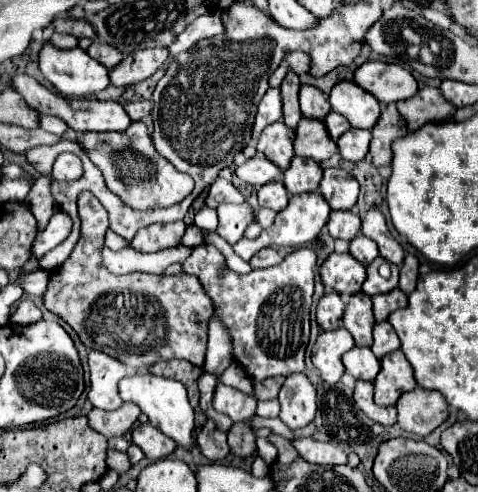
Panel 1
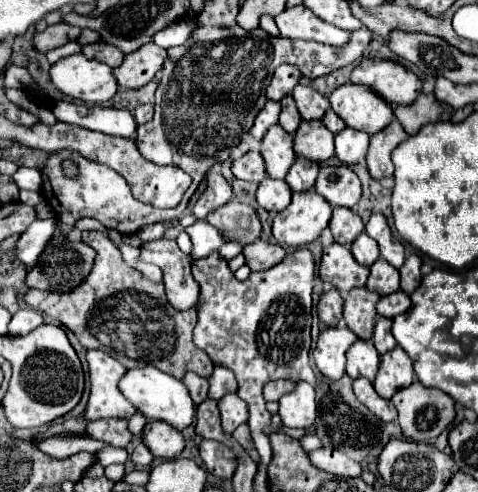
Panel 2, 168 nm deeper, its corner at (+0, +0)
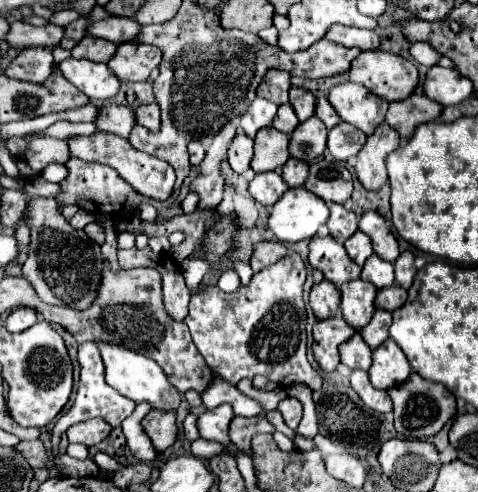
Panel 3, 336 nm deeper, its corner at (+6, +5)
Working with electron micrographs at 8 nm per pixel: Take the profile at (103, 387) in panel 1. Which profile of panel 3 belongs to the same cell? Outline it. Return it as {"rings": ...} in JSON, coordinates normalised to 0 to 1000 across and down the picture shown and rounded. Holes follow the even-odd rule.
{"rings":[[[197,695],[167,699],[167,707],[163,707],[163,736],[167,736],[167,776],[163,776],[163,797],[159,797],[155,821],[146,825],[146,833],[109,870],[107,902],[111,927],[121,925],[119,911],[130,878],[138,878],[151,862],[176,858],[176,854],[188,854],[188,850],[213,850],[234,870],[243,870],[243,866],[251,866],[259,858],[259,850],[268,850],[280,837],[280,825],[285,825],[276,813],[259,809],[255,801],[247,801],[238,789],[230,789],[222,780],[222,772],[218,772],[218,740],[209,732],[209,715],[201,711]]]}

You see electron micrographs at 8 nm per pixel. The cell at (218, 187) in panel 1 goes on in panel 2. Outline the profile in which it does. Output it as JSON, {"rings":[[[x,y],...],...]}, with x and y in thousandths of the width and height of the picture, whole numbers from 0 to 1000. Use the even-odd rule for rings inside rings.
{"rings":[[[452,339],[444,343],[444,356],[439,352],[431,356],[431,364],[435,364],[435,380],[406,417],[406,437],[414,445],[427,445],[435,433],[452,429],[456,421],[464,421],[490,404],[481,372],[464,360],[464,352]]]}

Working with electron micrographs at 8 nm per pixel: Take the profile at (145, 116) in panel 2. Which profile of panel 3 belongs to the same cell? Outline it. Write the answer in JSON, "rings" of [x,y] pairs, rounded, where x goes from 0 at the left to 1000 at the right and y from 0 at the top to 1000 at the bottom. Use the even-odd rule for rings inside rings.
{"rings":[[[301,211],[285,220],[285,244],[293,256],[326,268],[335,260],[335,220],[331,211]]]}

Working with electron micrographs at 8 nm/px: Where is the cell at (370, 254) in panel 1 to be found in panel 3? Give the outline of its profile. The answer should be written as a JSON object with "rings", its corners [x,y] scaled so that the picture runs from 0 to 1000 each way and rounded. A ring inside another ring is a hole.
{"rings":[[[749,467],[736,484],[728,484],[728,492],[720,496],[720,504],[724,504],[728,520],[732,520],[749,541],[757,541],[757,537],[782,516],[778,496],[774,496],[774,484],[770,484],[762,472],[753,472],[753,467]]]}

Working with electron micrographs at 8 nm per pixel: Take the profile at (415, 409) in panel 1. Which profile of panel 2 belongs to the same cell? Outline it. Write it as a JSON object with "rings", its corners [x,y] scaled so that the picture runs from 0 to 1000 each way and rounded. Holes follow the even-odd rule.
{"rings":[[[866,774],[858,787],[845,787],[837,791],[824,807],[820,807],[820,819],[828,823],[833,831],[833,860],[837,860],[837,872],[845,880],[849,892],[858,896],[900,896],[900,892],[912,892],[954,848],[950,839],[950,811],[916,791],[895,791],[887,783],[879,783],[874,774]]]}

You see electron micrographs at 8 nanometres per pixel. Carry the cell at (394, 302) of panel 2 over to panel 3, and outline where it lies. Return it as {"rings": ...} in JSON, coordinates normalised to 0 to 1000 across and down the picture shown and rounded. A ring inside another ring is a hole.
{"rings":[[[833,577],[791,589],[787,626],[803,626],[803,630],[812,630],[812,634],[824,634],[824,630],[837,626],[845,614],[849,614],[849,589],[837,585]],[[791,618],[795,618],[795,622],[791,622]],[[799,618],[816,618],[816,622],[799,622]]]}

